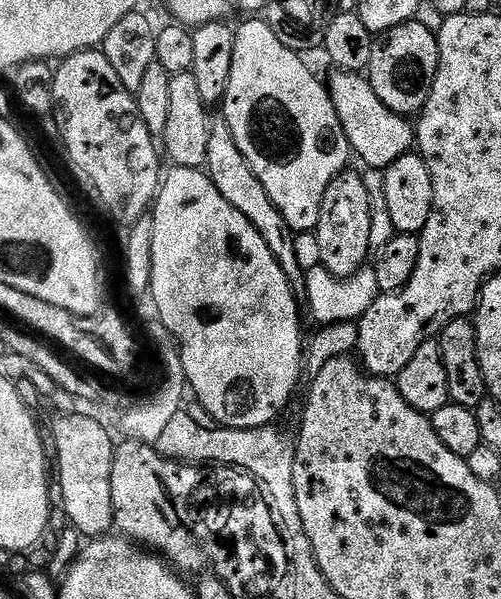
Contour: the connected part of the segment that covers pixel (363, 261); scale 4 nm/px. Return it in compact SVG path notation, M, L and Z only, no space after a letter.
M352 172L339 173L330 187L326 187L322 211L314 230L318 247L322 250L321 266L330 275L342 278L350 277L367 266L373 252L370 247L370 194L366 191L363 176Z

